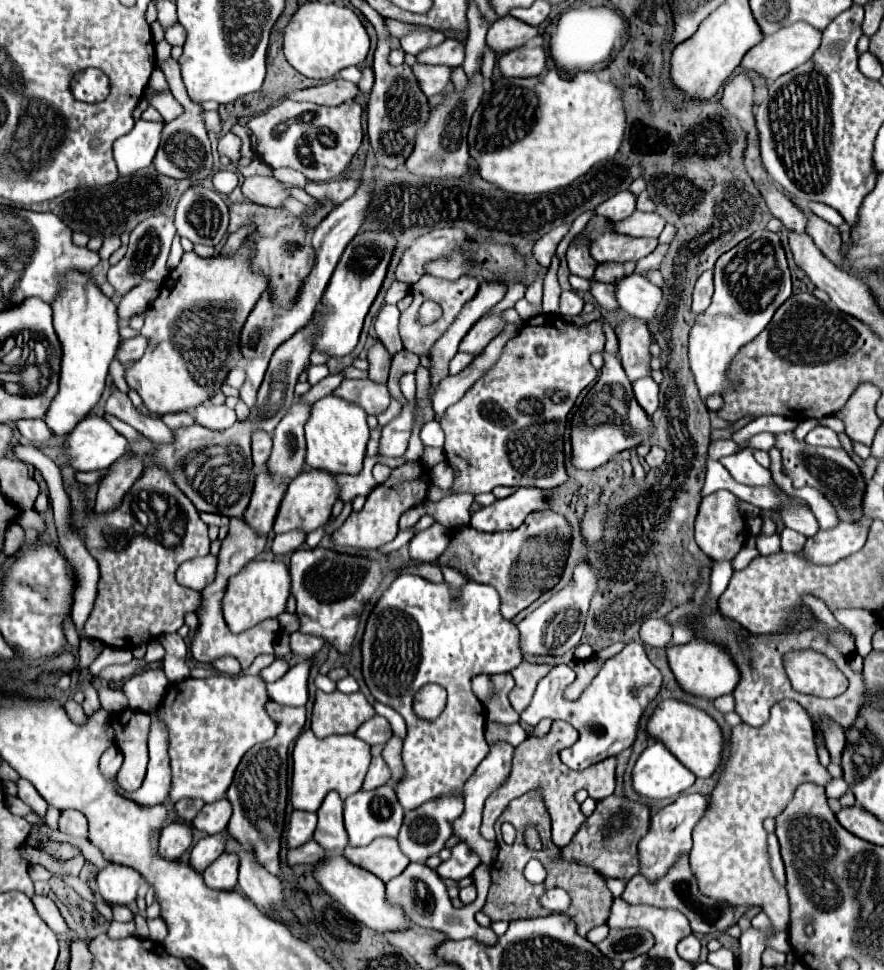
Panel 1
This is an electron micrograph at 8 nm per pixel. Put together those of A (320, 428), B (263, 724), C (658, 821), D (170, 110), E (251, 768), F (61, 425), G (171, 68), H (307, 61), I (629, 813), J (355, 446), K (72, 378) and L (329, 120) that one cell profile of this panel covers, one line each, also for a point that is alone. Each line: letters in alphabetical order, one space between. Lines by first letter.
A J
B
C
D
E
F K
G
H
I
L

